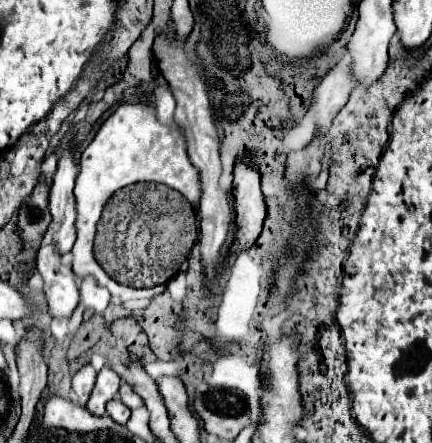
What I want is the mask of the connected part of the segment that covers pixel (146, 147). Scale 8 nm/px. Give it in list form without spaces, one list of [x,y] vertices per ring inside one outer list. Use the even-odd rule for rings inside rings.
[[[123,102],[119,108],[101,124],[99,132],[95,134],[93,142],[83,150],[79,160],[79,176],[75,184],[75,198],[77,198],[77,240],[73,246],[73,272],[79,278],[93,276],[97,284],[105,286],[113,298],[119,302],[127,302],[133,298],[149,298],[155,294],[161,294],[165,286],[135,290],[129,286],[121,286],[113,278],[105,274],[105,270],[97,264],[93,258],[93,238],[95,238],[95,226],[101,218],[101,210],[105,202],[117,192],[119,188],[135,182],[157,182],[165,184],[169,188],[177,188],[191,206],[197,210],[199,198],[201,198],[201,184],[199,184],[199,172],[189,162],[187,148],[185,148],[185,134],[177,126],[165,126],[157,120],[155,106],[145,102]]]

